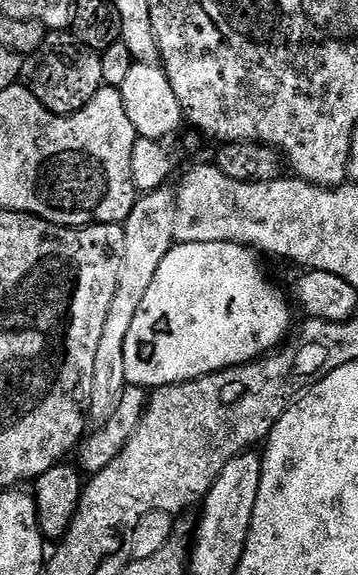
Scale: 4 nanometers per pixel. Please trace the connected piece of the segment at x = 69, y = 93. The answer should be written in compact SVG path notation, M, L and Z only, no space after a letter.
M69 31L46 32L39 51L28 54L21 66L21 76L25 88L30 89L43 103L45 109L58 115L78 113L81 108L103 88L101 81L105 69L101 66L102 54L89 49Z

